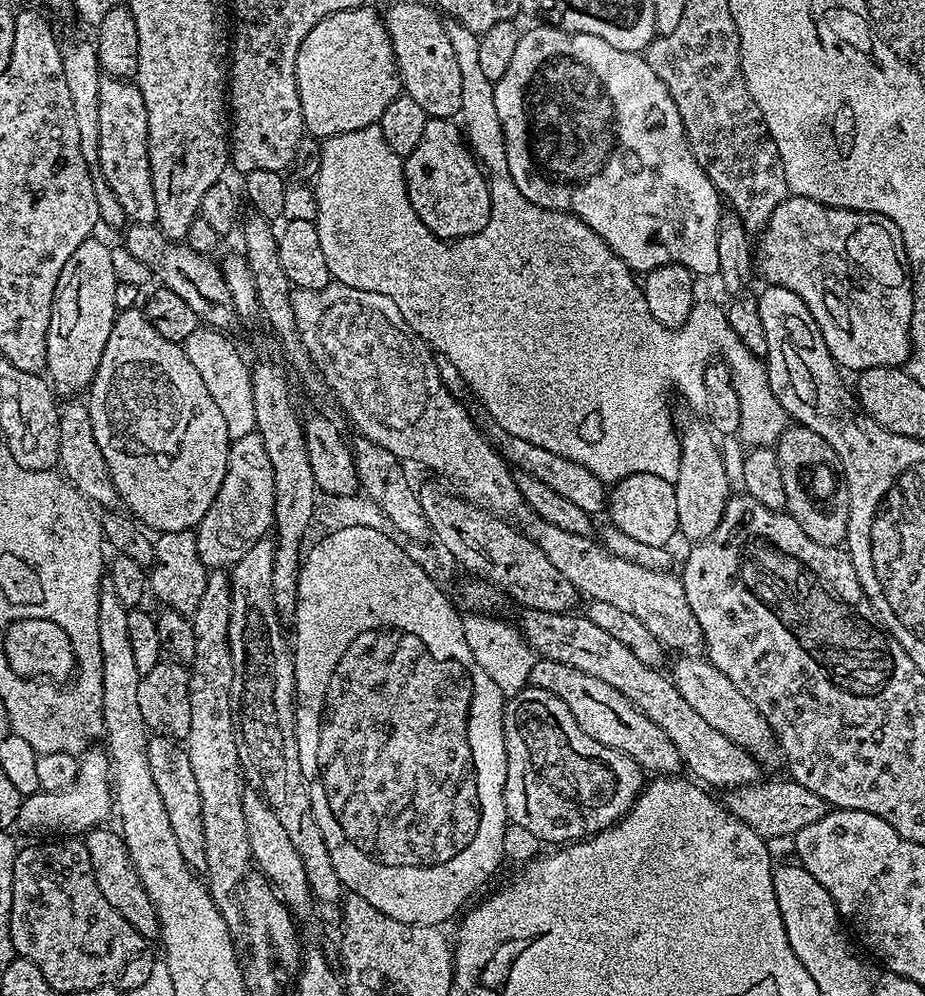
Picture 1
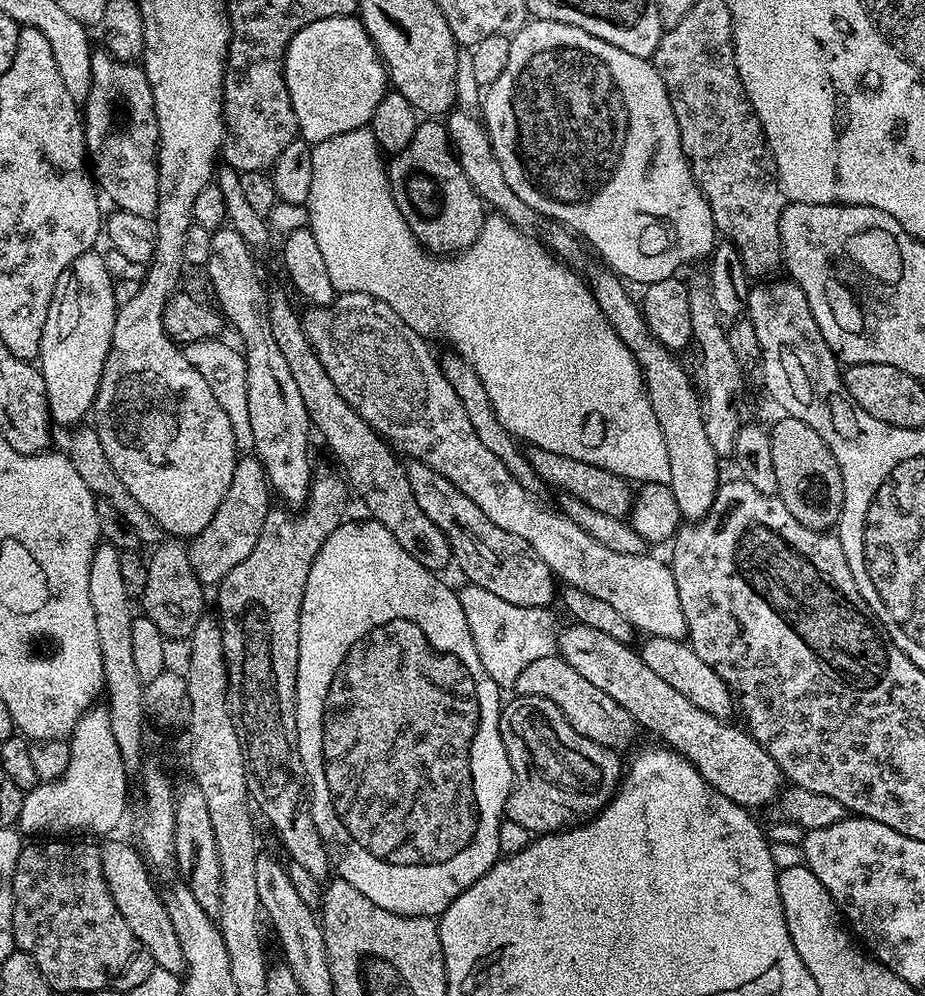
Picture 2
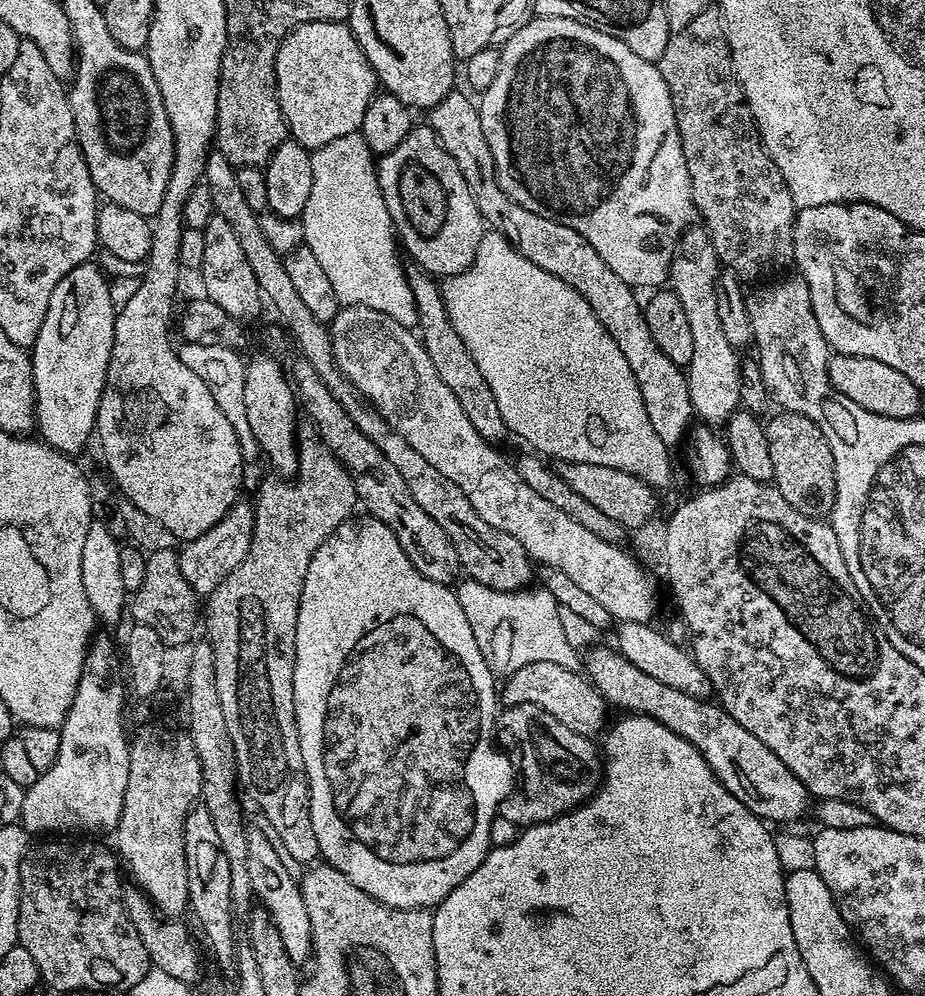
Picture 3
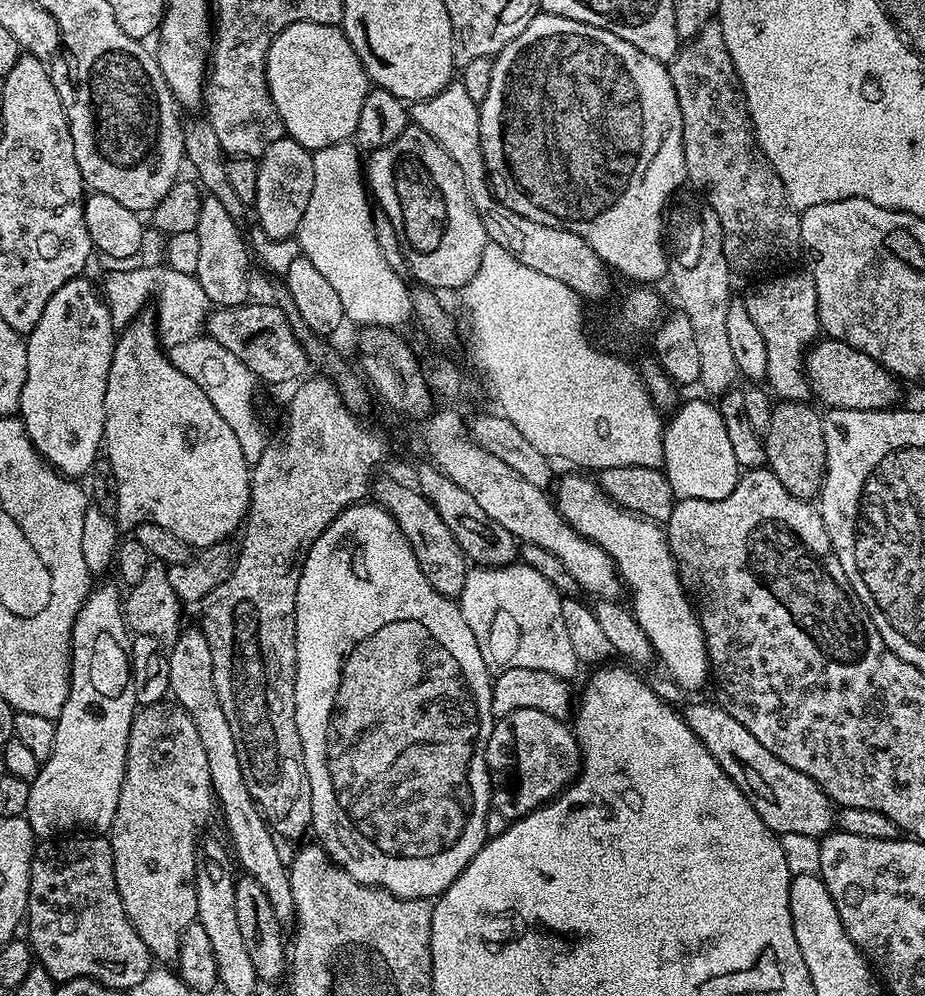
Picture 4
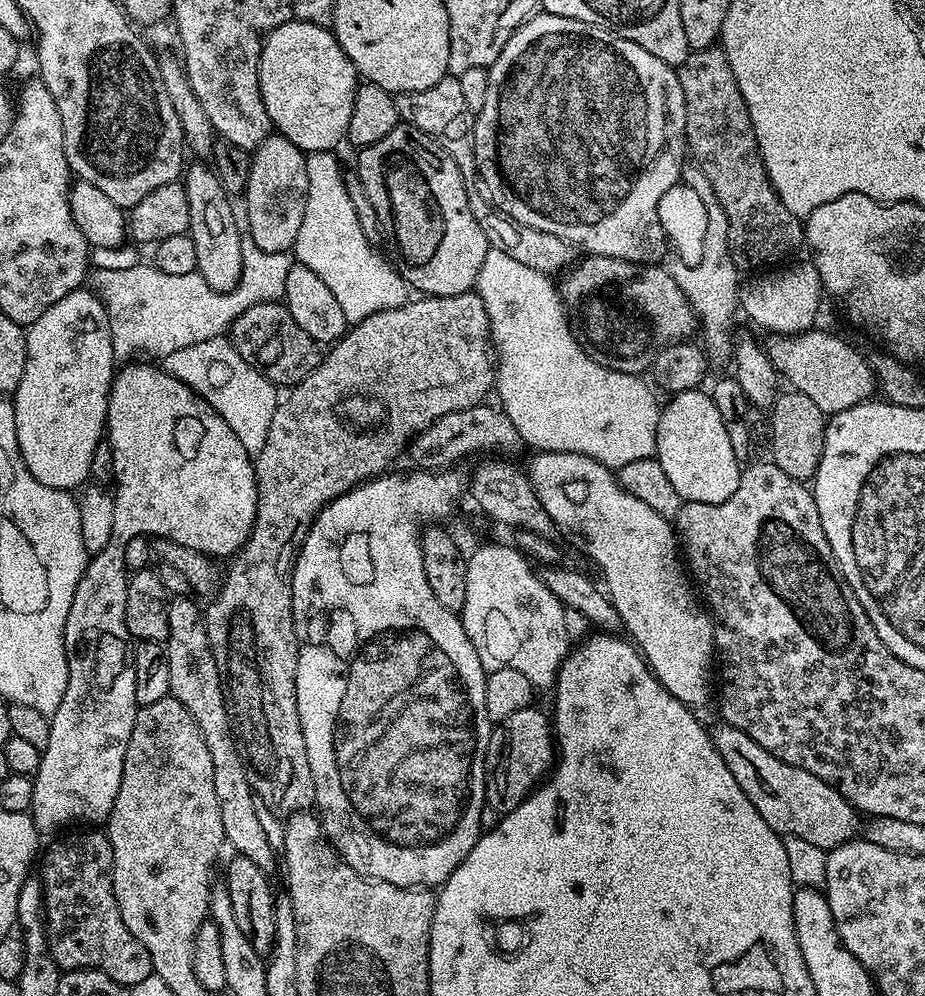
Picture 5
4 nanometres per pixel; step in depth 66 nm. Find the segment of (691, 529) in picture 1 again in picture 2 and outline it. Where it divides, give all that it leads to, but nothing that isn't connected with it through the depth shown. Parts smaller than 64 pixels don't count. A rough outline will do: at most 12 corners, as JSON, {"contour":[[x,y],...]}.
{"contour":[[590,276],[604,317],[640,367],[685,521],[722,483],[693,377],[648,329],[629,285]]}

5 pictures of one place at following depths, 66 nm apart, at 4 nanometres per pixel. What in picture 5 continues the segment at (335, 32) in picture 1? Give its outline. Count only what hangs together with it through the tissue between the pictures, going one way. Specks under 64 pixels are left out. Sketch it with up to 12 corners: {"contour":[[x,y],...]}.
{"contour":[[323,24],[264,37],[260,89],[273,129],[331,152],[358,73]]}

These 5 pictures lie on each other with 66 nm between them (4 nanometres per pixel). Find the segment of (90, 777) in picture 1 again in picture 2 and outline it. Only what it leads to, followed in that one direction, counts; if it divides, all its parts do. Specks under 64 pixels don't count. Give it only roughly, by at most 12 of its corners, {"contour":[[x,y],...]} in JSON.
{"contour":[[107,707],[83,712],[70,766],[24,794],[19,831],[107,837],[130,773]]}

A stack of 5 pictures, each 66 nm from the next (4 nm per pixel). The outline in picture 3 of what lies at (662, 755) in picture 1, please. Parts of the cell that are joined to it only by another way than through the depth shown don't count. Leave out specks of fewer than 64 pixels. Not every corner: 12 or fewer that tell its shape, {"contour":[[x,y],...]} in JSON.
{"contour":[[530,662],[503,681],[507,706],[538,706],[589,738],[608,701],[587,675]]}

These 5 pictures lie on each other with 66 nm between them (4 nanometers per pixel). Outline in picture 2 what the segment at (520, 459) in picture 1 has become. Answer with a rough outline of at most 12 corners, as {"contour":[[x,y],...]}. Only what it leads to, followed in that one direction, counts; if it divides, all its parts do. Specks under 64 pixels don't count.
{"contour":[[529,447],[534,474],[601,514],[631,513],[634,488],[603,463]]}

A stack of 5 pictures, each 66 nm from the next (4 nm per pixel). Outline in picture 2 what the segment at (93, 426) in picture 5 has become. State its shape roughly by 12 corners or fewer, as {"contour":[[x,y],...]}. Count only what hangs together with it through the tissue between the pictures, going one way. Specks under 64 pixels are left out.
{"contour":[[99,251],[58,278],[38,367],[53,425],[93,411],[117,307]]}

